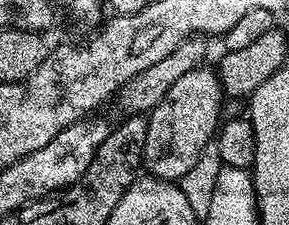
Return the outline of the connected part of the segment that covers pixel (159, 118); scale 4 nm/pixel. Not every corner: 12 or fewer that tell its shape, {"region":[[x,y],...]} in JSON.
{"region":[[193,69],[150,110],[142,164],[178,183],[215,140],[224,94]]}

